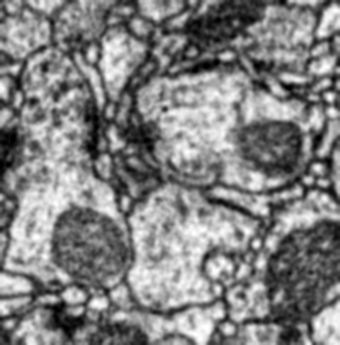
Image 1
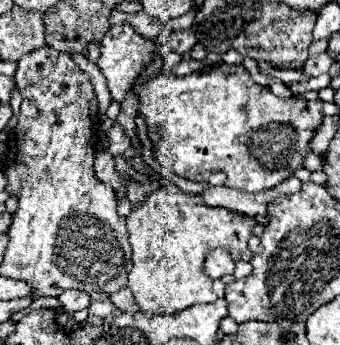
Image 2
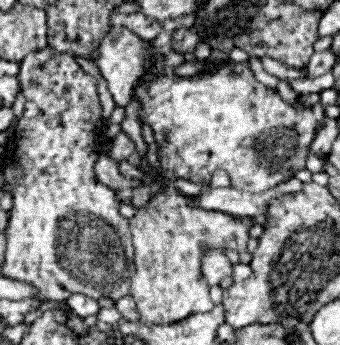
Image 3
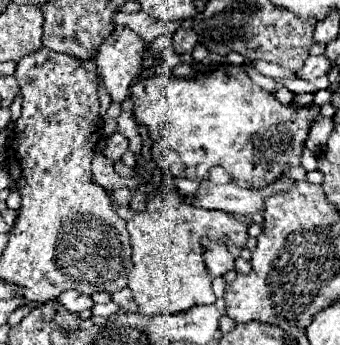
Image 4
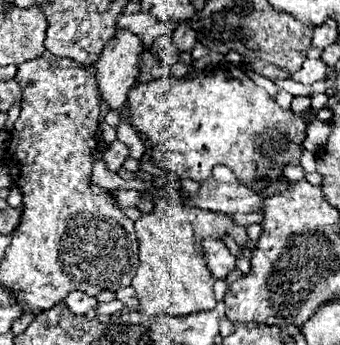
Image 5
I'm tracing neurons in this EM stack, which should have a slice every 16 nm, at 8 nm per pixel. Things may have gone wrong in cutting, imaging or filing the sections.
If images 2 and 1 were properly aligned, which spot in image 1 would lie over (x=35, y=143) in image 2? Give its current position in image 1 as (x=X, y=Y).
(x=34, y=145)

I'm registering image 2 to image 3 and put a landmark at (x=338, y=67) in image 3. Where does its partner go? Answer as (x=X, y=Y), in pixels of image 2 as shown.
(x=333, y=69)

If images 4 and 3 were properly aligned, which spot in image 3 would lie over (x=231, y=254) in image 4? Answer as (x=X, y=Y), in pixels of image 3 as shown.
(x=228, y=258)

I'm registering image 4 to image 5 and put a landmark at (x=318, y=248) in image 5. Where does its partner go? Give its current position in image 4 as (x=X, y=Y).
(x=318, y=250)

